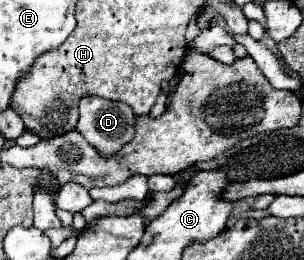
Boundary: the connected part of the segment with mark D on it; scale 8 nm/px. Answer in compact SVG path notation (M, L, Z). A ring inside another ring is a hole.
M86 96L80 100L78 110L80 110L80 120L76 124L76 130L106 158L118 152L124 144L128 144L134 138L136 116L128 104L104 100L98 96Z

